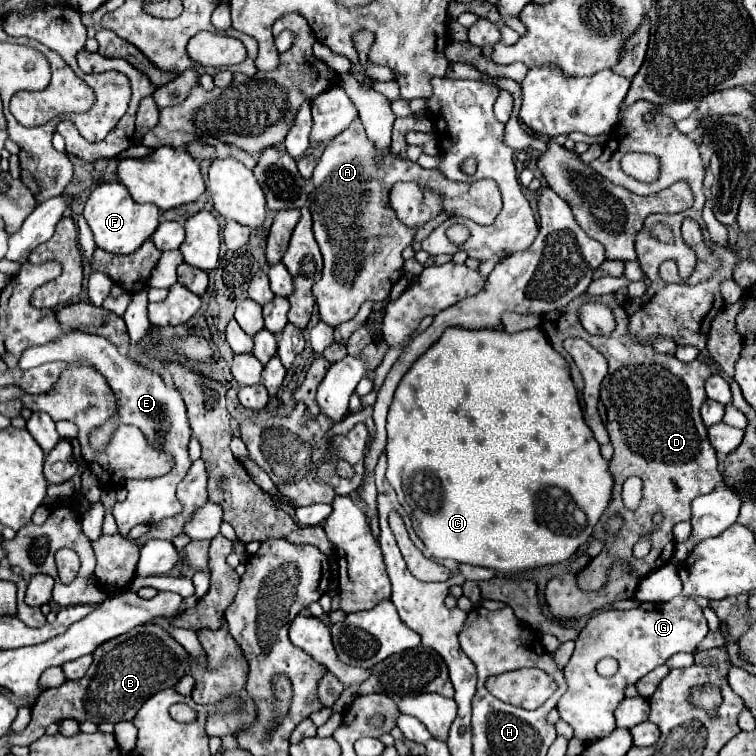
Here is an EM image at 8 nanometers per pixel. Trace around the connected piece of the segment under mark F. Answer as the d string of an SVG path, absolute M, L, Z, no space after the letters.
M105 182L99 184L87 198L83 216L93 232L95 244L101 250L113 254L131 254L135 252L159 226L159 208L153 204L137 204L129 196L127 188L119 182Z

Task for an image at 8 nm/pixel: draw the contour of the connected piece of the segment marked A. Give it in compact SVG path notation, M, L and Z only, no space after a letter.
M355 120L345 132L333 138L313 172L315 190L309 194L313 198L313 234L325 260L323 276L313 284L313 296L319 308L319 320L333 328L351 320L365 300L385 300L393 284L403 276L401 252L411 244L415 232L403 228L389 208L389 190L395 180L413 180L423 188L439 192L445 196L445 212L471 218L477 224L493 224L501 212L501 192L495 180L451 182L439 170L425 170L417 162L391 158L389 152L385 152L383 168L377 168L373 162L375 148L371 146L363 126Z

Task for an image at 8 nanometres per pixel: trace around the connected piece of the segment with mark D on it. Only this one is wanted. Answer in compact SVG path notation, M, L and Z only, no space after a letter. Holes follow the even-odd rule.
M585 292L577 296L575 300L571 300L567 308L559 312L543 314L541 330L545 332L551 346L559 354L565 352L563 348L565 338L583 338L591 346L595 346L609 362L609 374L601 384L599 398L603 406L607 408L607 432L615 448L613 460L609 462L609 472L615 484L613 484L611 502L593 531L594 538L599 538L605 543L604 548L597 558L593 558L577 574L577 586L583 592L595 592L603 588L607 580L607 568L617 558L629 560L631 568L643 578L649 572L671 562L673 552L675 552L671 528L677 522L691 518L691 500L701 494L713 492L713 488L721 482L721 472L717 468L717 452L709 444L707 428L699 414L701 404L707 400L705 380L711 376L711 370L705 362L693 360L685 364L685 362L679 362L675 356L657 354L651 346L641 346L633 342L627 330L627 314L623 306L617 304L613 294L591 296ZM589 300L601 300L607 306L611 304L611 310L619 312L619 326L613 330L611 336L591 336L579 324L579 318L577 318L579 304L585 304ZM629 476L639 476L643 480L643 498L637 510L625 508L621 500L621 486ZM613 514L623 516L625 524L615 538L609 538L605 536L601 526ZM655 514L661 514L663 518L661 524L657 526L653 524ZM643 534L651 534L651 552L639 560L633 556L633 544Z

